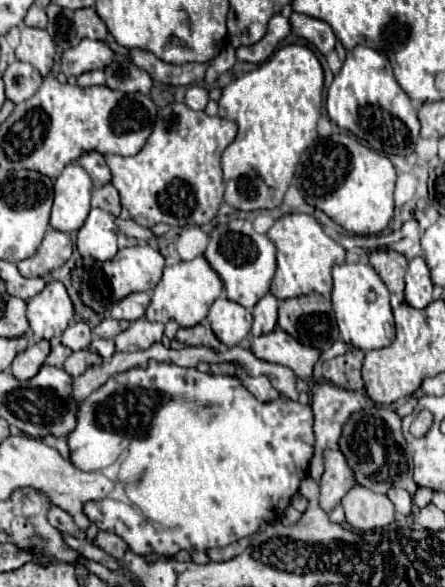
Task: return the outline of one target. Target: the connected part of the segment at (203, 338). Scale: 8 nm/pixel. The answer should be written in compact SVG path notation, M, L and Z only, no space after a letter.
M203 323L189 327L189 329L181 327L177 331L177 341L183 343L183 345L205 345L205 347L215 347L215 349L221 347L221 343L215 337L215 333L211 331L211 327L203 325Z

